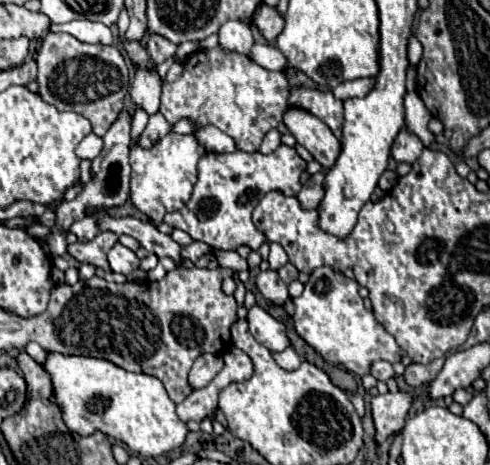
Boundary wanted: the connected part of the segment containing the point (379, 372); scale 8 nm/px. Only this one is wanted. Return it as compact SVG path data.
M374 361L370 365L370 373L378 379L378 381L388 381L390 377L394 377L394 369L388 361Z

